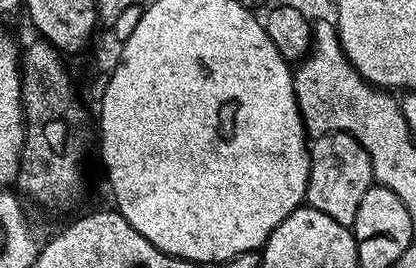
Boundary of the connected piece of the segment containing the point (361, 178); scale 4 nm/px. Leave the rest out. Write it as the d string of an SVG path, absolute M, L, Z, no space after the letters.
M328 133L311 142L310 152L312 162L308 176L307 204L322 211L322 215L330 215L330 219L350 227L354 223L354 215L358 215L362 195L366 195L366 191L374 184L366 147L362 147L362 143L358 143L358 139L349 133Z

